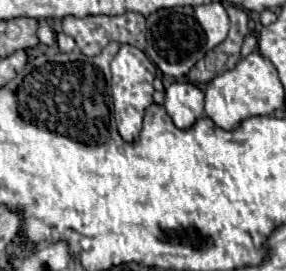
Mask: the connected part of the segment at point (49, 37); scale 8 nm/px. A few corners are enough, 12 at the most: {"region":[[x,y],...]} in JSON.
{"region":[[37,19],[37,37],[45,45],[55,43],[55,33],[45,19]]}

